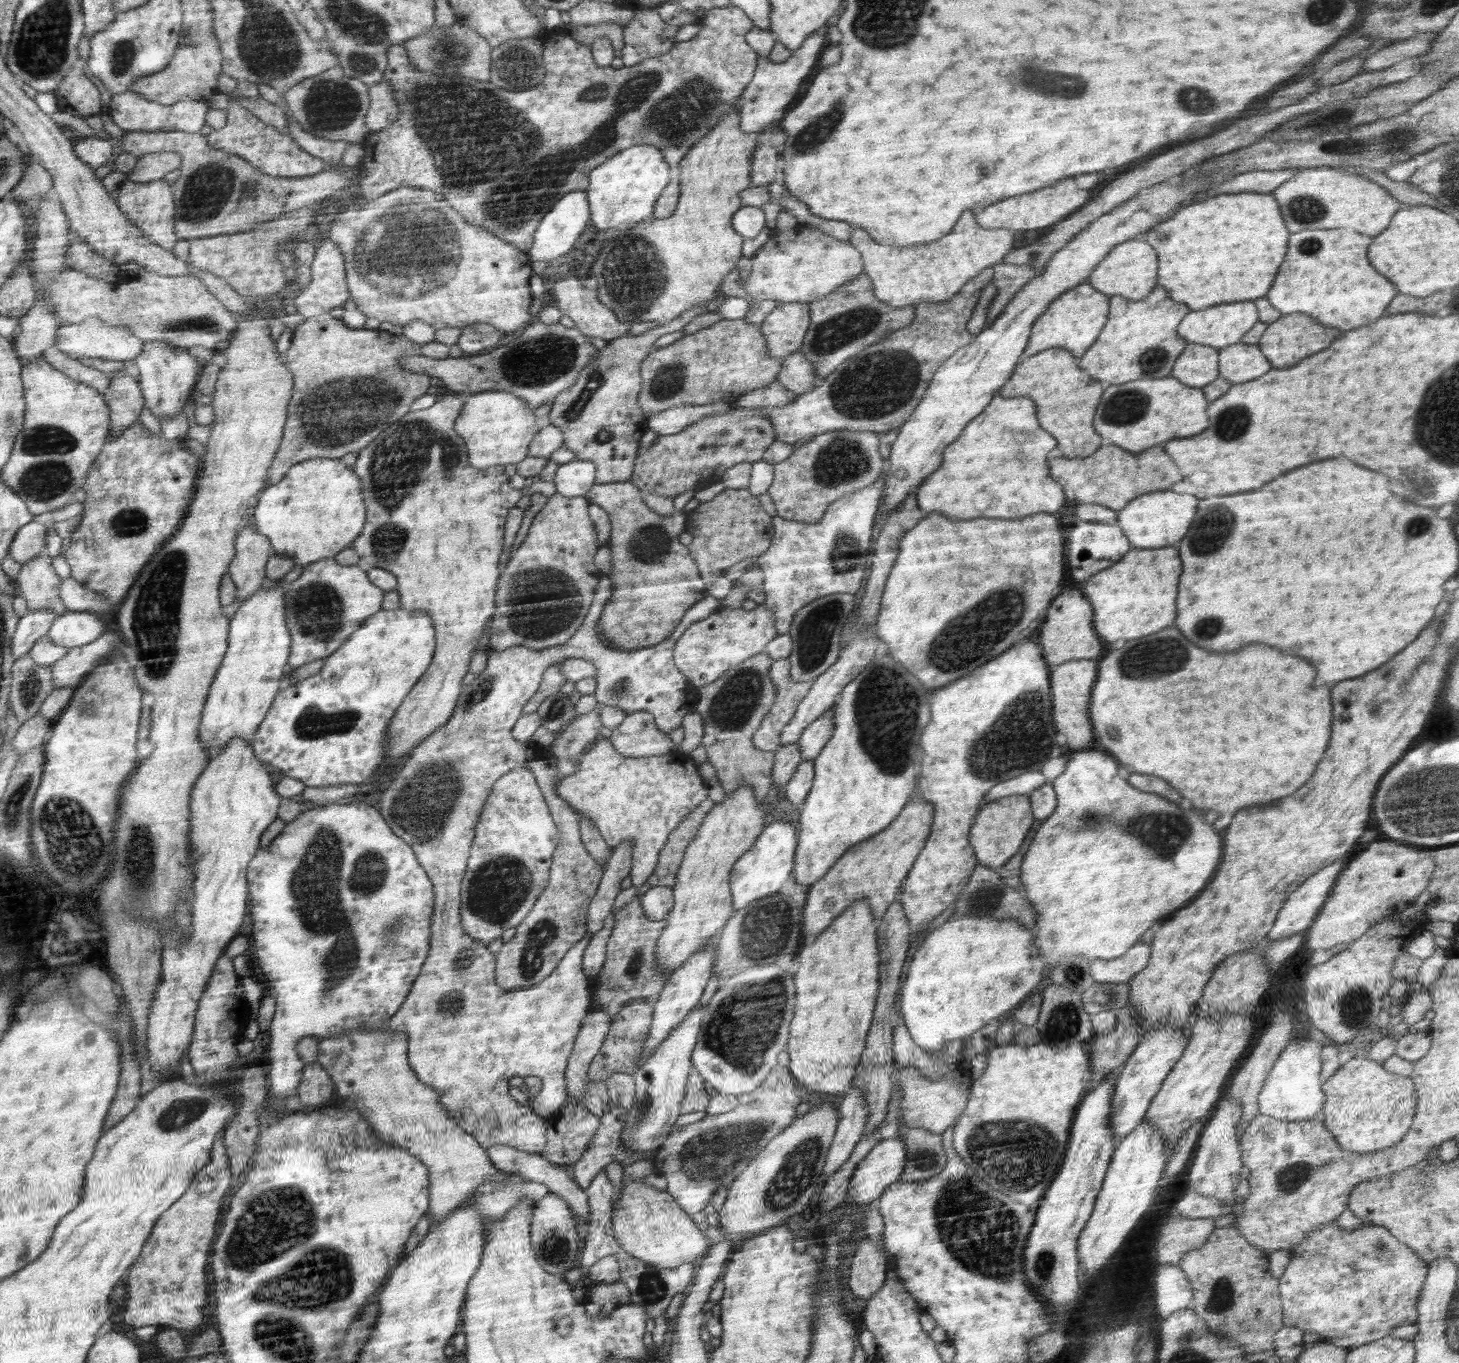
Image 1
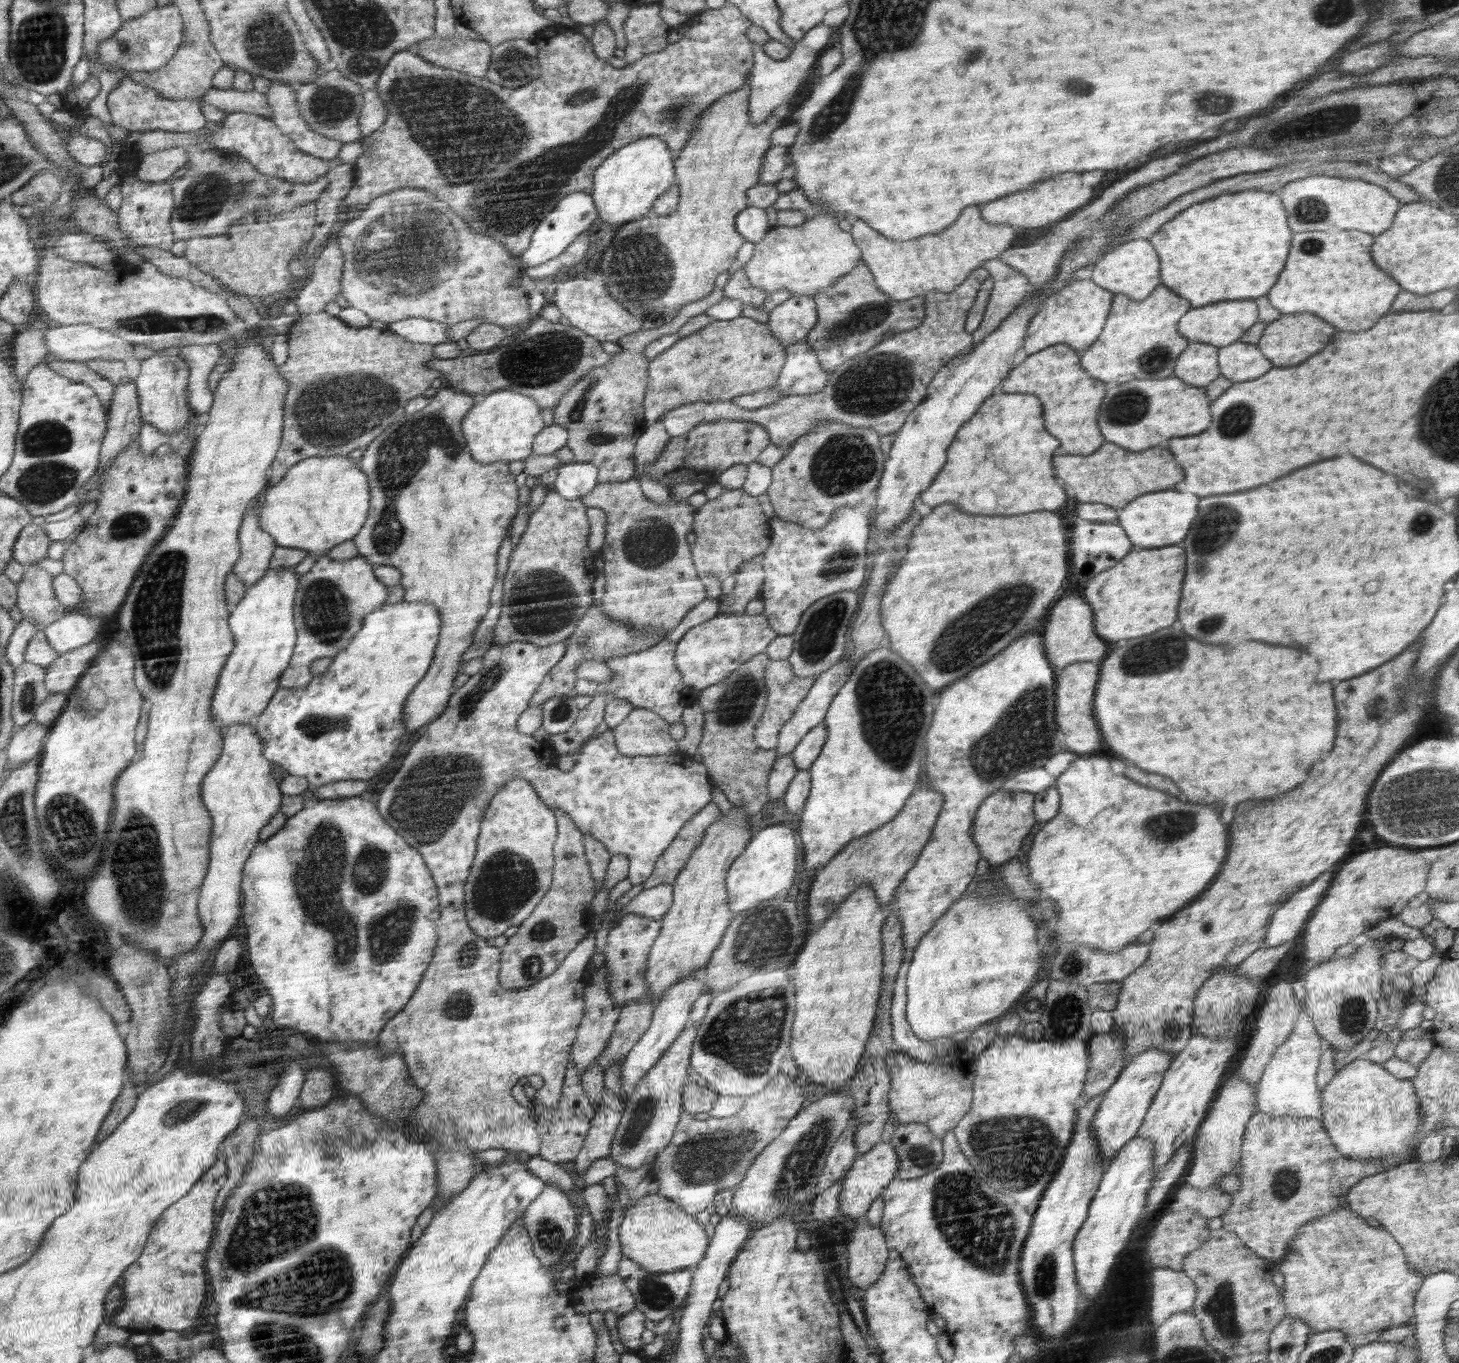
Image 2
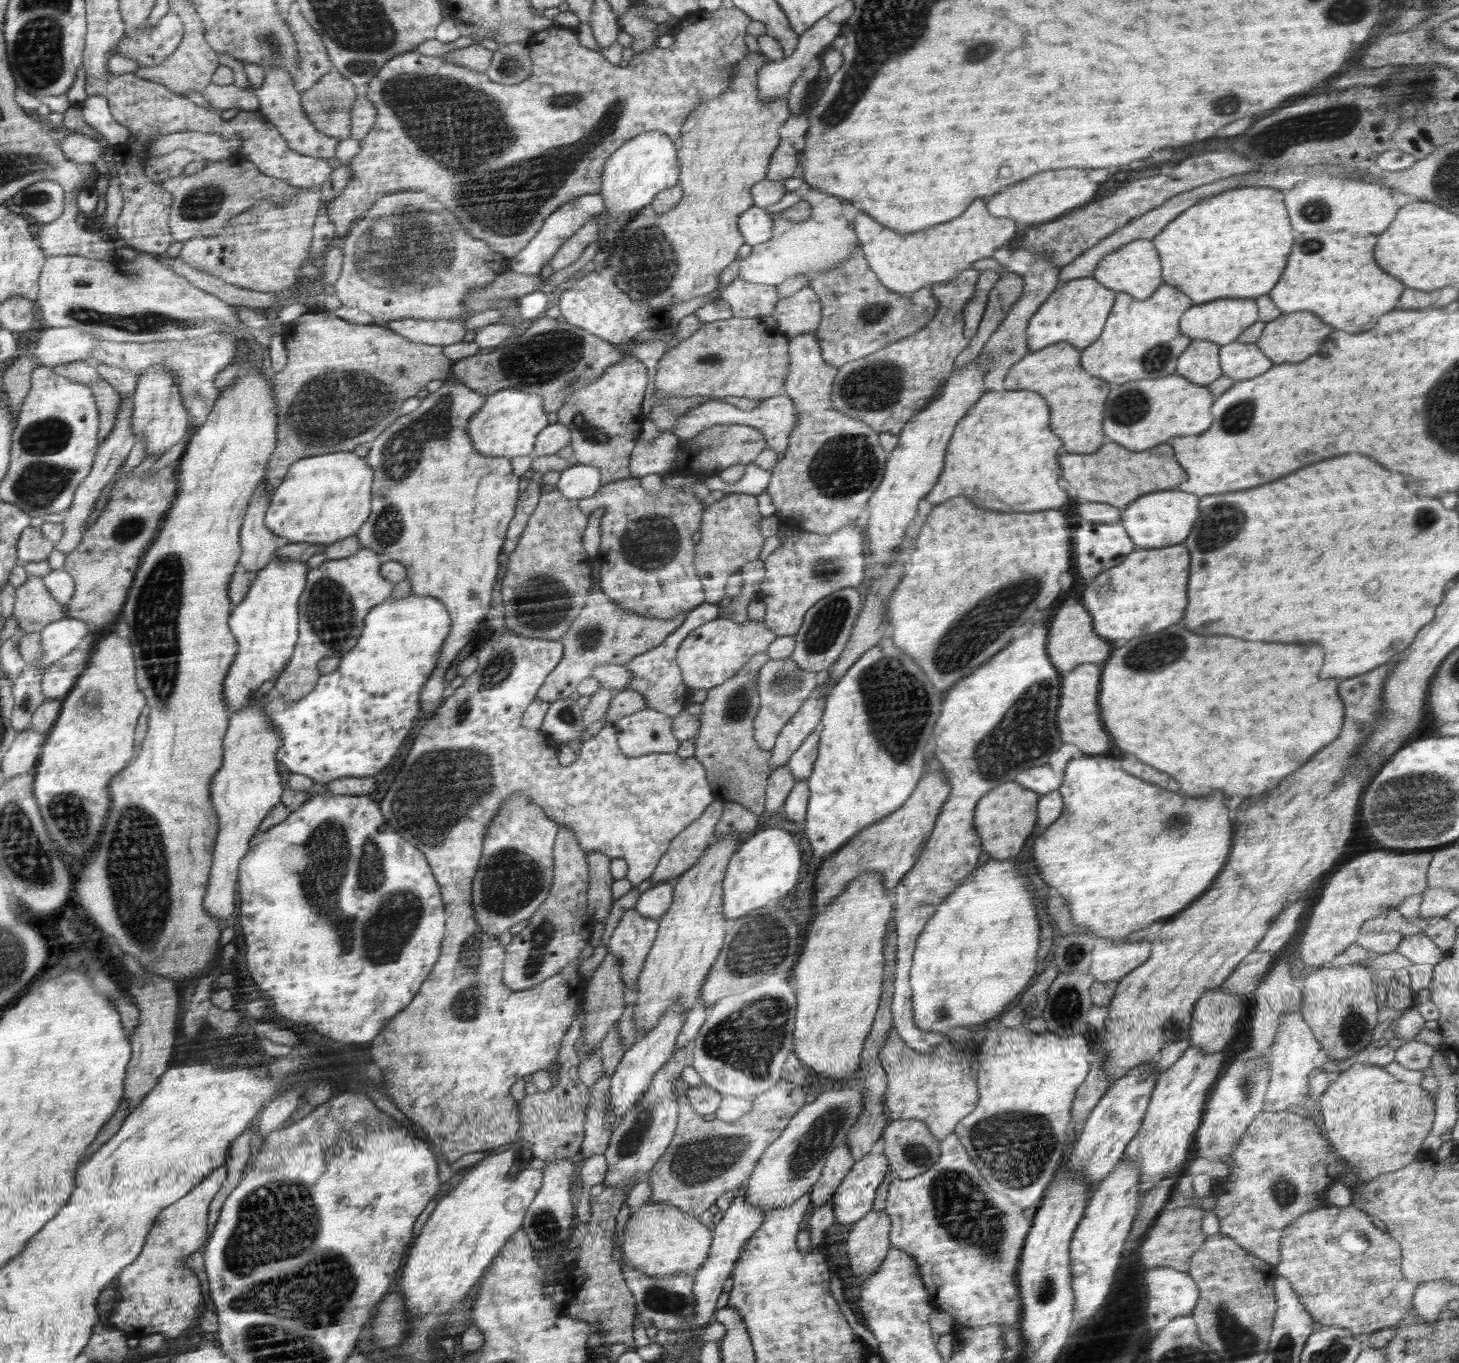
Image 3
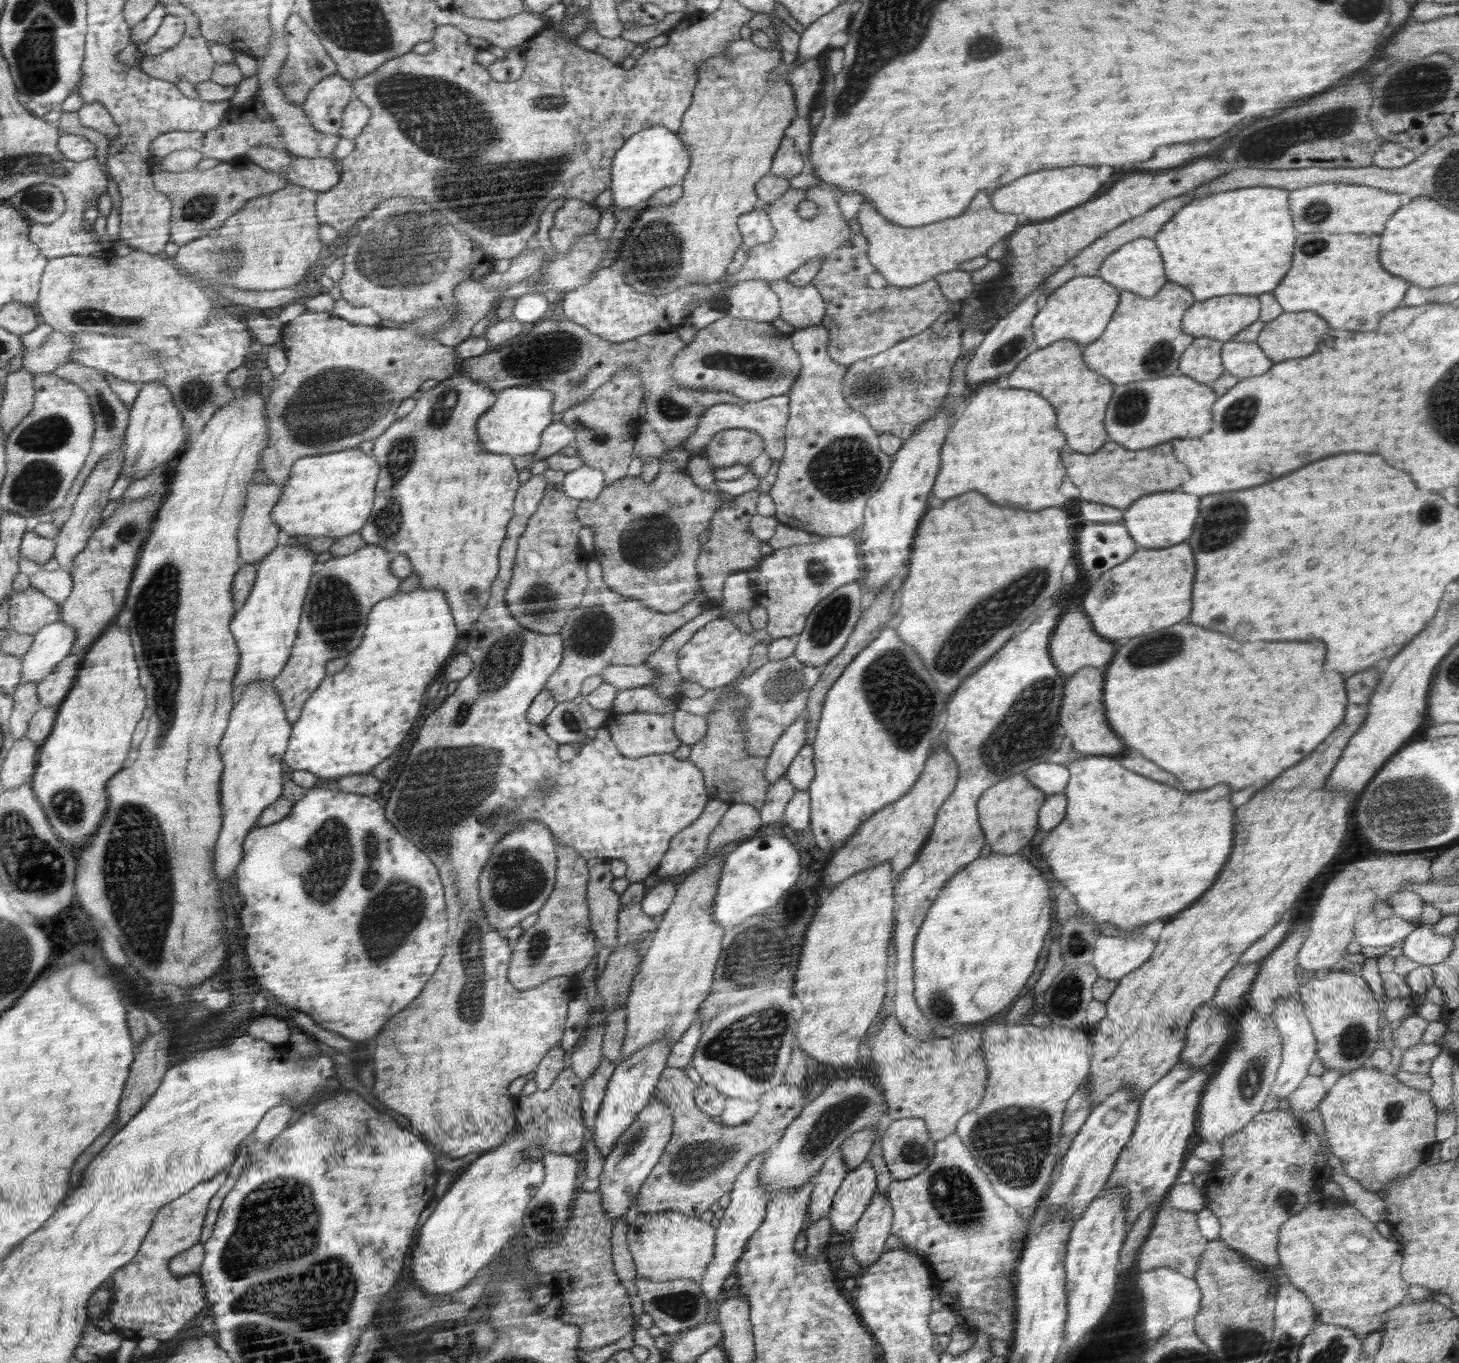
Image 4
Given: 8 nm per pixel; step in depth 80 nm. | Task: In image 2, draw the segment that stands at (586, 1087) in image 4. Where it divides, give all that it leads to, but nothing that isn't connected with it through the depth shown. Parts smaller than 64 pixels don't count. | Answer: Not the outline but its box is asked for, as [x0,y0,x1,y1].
[575,1085,625,1177]

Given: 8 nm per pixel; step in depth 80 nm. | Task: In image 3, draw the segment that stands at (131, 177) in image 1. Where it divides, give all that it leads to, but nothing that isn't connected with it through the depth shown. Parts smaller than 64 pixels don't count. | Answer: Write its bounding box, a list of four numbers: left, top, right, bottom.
[147,149,200,183]

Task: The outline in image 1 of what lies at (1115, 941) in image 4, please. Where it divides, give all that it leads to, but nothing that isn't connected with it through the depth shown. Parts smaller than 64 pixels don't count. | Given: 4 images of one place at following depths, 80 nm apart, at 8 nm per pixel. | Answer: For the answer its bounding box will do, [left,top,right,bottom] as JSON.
[1090,944,1151,983]

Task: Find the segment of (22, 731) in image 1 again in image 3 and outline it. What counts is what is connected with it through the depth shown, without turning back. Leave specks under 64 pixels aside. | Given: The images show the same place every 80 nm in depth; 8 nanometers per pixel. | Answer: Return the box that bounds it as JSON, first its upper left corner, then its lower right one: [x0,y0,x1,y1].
[1,728,48,781]

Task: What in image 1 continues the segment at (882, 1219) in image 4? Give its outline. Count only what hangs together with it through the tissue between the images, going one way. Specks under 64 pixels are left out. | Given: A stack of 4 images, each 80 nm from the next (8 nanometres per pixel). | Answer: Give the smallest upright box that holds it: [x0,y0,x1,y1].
[848,1236,888,1300]

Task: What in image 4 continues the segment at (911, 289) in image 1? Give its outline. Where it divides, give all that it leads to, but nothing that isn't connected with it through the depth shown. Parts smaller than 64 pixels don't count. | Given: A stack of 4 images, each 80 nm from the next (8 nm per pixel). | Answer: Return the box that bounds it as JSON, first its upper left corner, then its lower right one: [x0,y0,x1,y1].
[855,190,1020,287]

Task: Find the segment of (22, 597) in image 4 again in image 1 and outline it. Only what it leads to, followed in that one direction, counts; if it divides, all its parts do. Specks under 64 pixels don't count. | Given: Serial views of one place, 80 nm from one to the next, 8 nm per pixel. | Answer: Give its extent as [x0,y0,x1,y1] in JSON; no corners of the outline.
[16,552,67,617]

